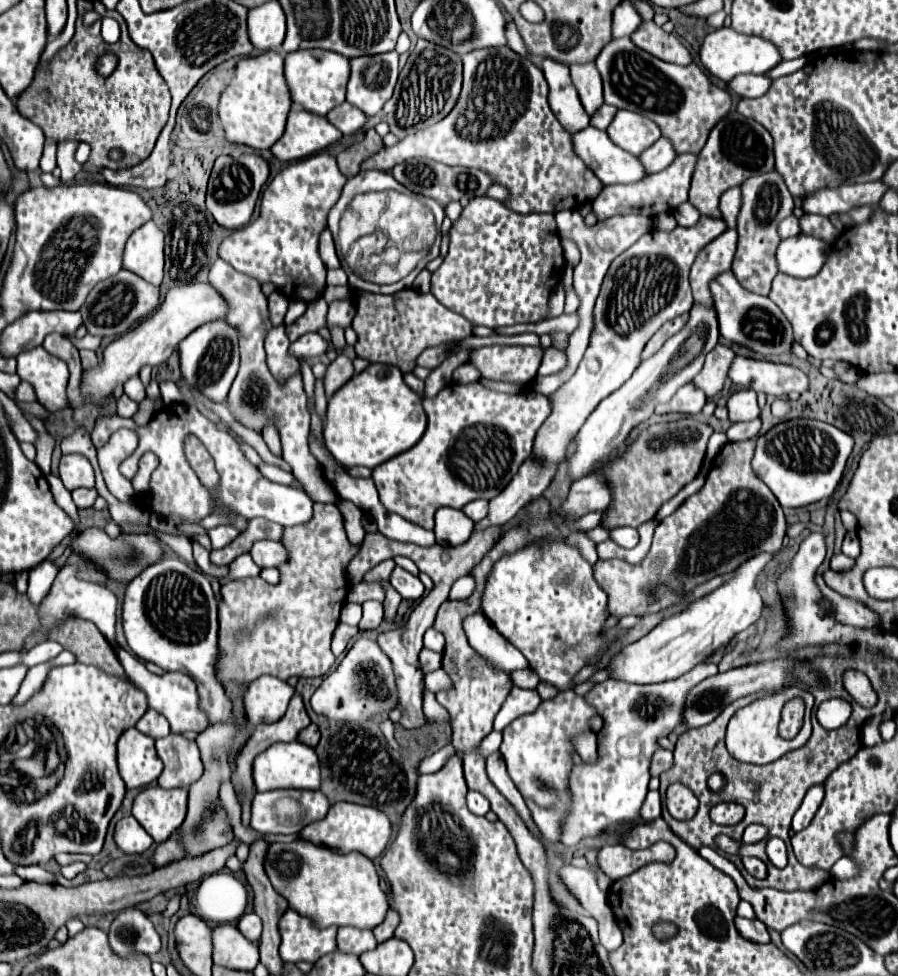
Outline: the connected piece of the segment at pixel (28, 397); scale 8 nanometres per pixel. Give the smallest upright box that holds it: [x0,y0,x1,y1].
[16,381,36,403]

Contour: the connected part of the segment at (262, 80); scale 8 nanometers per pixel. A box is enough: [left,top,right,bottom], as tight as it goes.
[218,51,292,151]

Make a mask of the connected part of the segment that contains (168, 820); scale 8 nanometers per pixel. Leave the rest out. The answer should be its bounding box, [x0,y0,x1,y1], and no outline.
[132,785,188,843]

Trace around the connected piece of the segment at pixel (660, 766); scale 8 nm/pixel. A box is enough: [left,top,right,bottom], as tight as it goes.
[650,749,674,777]

